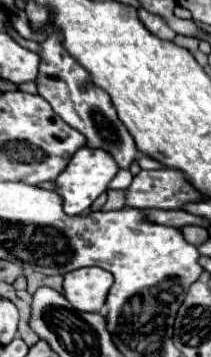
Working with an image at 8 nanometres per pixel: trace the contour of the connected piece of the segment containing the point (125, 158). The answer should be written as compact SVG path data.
M49 34L47 40L41 42L39 56L41 56L39 76L37 76L39 96L43 96L69 126L85 134L87 146L107 150L117 160L119 168L129 168L129 164L139 158L139 150L135 146L133 136L127 132L123 122L117 118L117 112L109 96L89 82L89 74L65 52L57 34Z

